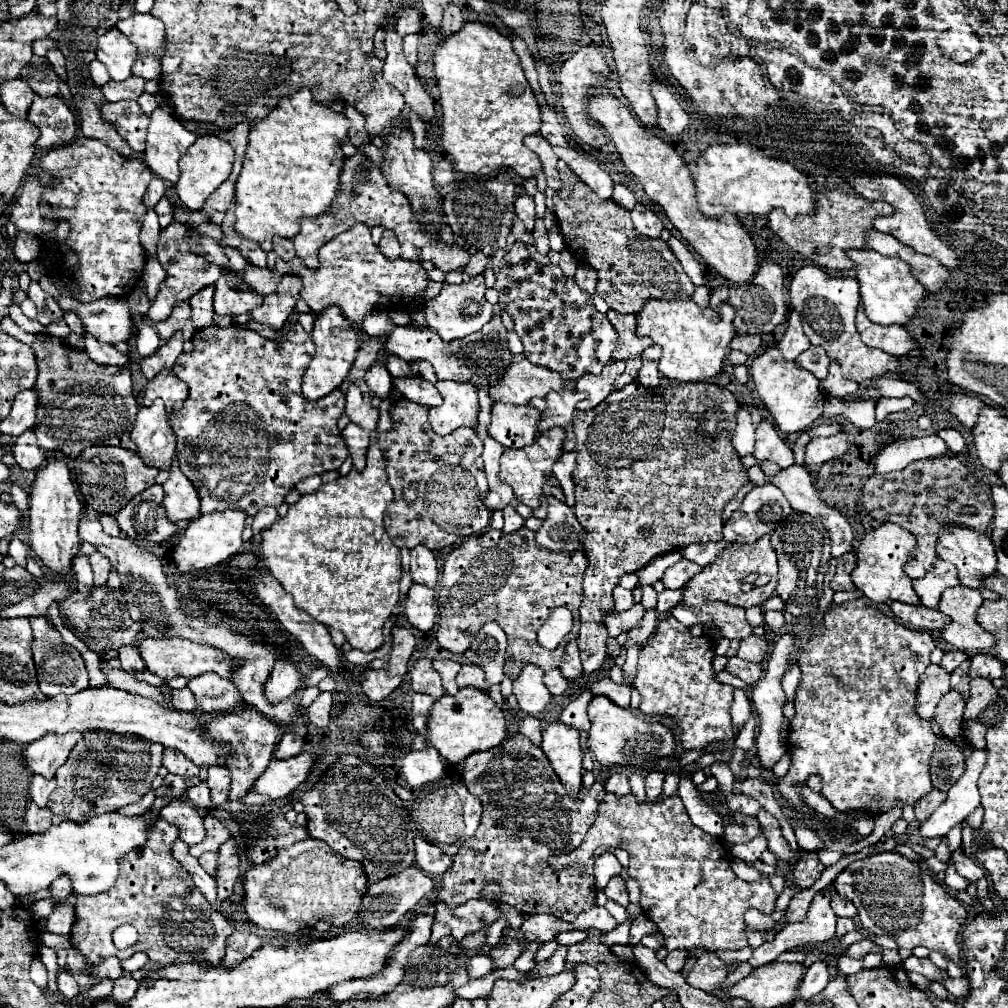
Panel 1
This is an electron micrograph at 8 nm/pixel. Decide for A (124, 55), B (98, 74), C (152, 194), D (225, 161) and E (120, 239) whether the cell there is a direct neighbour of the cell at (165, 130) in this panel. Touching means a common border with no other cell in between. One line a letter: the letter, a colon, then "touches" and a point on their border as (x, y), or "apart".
A: apart
B: apart
C: touches (161, 178)
D: touches (179, 159)
E: touches (147, 165)

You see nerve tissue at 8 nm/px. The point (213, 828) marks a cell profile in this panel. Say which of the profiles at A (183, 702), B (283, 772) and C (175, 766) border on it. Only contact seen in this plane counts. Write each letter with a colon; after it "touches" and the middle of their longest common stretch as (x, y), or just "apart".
A: apart
B: apart
C: apart

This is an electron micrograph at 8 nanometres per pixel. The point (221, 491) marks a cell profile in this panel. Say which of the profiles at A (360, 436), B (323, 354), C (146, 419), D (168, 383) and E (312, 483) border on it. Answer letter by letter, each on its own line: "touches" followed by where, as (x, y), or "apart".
A: touches (345, 443)
B: touches (305, 371)
C: touches (173, 434)
D: touches (187, 388)
E: touches (305, 477)

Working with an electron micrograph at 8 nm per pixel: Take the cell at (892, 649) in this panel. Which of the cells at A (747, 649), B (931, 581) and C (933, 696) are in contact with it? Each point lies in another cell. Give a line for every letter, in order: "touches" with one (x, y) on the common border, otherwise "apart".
A: apart
B: apart
C: touches (915, 696)

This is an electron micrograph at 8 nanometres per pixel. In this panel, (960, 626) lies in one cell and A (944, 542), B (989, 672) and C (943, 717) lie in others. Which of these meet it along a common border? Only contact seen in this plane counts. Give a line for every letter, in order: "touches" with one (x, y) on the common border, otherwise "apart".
A: touches (972, 588)
B: touches (984, 652)
C: apart

